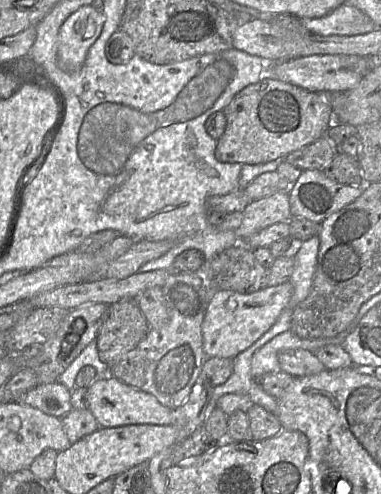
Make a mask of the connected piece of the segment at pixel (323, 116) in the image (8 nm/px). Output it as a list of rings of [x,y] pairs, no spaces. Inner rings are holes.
[[[264,76],[259,82],[251,84],[235,95],[223,110],[227,124],[223,135],[217,140],[216,160],[223,163],[262,164],[282,160],[293,151],[326,136],[335,122],[333,111],[323,94],[311,92],[293,84]]]

